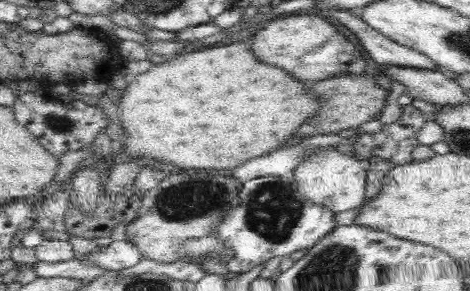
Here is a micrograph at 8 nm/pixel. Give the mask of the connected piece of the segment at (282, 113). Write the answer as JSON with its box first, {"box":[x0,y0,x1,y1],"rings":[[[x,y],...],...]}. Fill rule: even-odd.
{"box":[111,42,321,170],"rings":[[[244,42],[228,43],[227,46],[221,45],[216,47],[210,47],[205,50],[199,50],[199,52],[193,52],[193,54],[185,54],[177,60],[171,60],[171,62],[163,62],[163,64],[151,65],[148,72],[137,74],[135,78],[128,80],[126,84],[127,88],[121,92],[121,100],[119,104],[111,109],[115,114],[119,114],[118,119],[125,130],[125,150],[129,152],[129,156],[133,158],[151,158],[151,160],[157,160],[157,162],[165,162],[165,164],[171,164],[175,168],[213,168],[213,170],[225,170],[225,168],[237,168],[241,167],[243,162],[257,158],[257,156],[263,156],[267,154],[269,150],[277,149],[278,146],[283,144],[288,138],[294,134],[294,130],[303,124],[310,116],[313,116],[321,108],[319,103],[319,97],[309,96],[305,92],[305,84],[293,80],[289,74],[285,74],[283,70],[279,68],[273,68],[269,64],[261,64],[255,60],[255,55],[251,54],[251,46],[247,46]]]}

